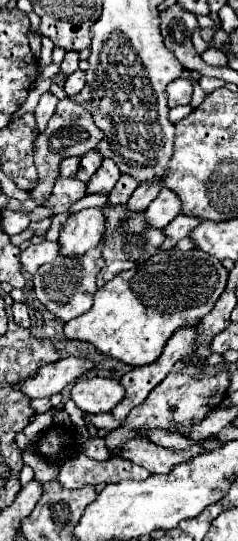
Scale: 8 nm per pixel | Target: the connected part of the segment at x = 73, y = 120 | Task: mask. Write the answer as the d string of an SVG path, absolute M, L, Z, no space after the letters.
M70 96L62 98L56 106L54 116L48 122L46 132L42 132L34 142L34 164L38 170L38 186L32 190L32 198L36 198L38 204L42 204L50 196L54 180L58 178L60 160L68 156L82 156L84 152L94 150L102 138L104 138L104 132L94 124L92 114L80 104L76 104Z

